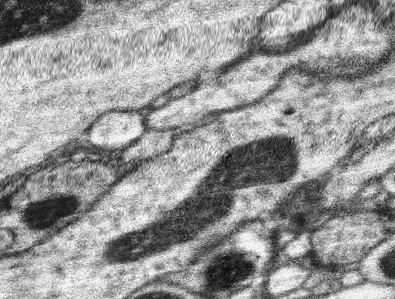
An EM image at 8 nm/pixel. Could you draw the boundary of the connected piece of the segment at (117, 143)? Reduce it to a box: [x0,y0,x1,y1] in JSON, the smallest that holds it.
[84,111,147,149]

